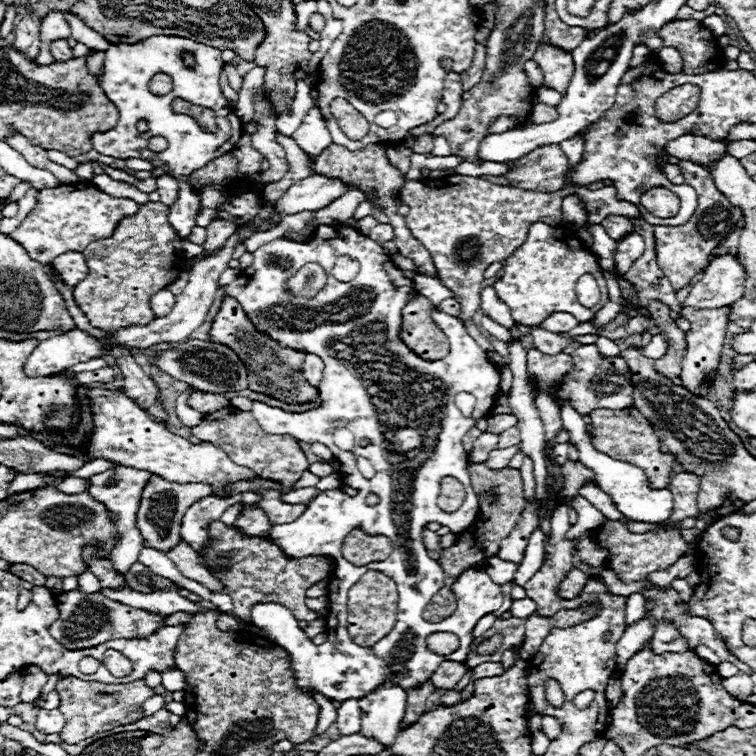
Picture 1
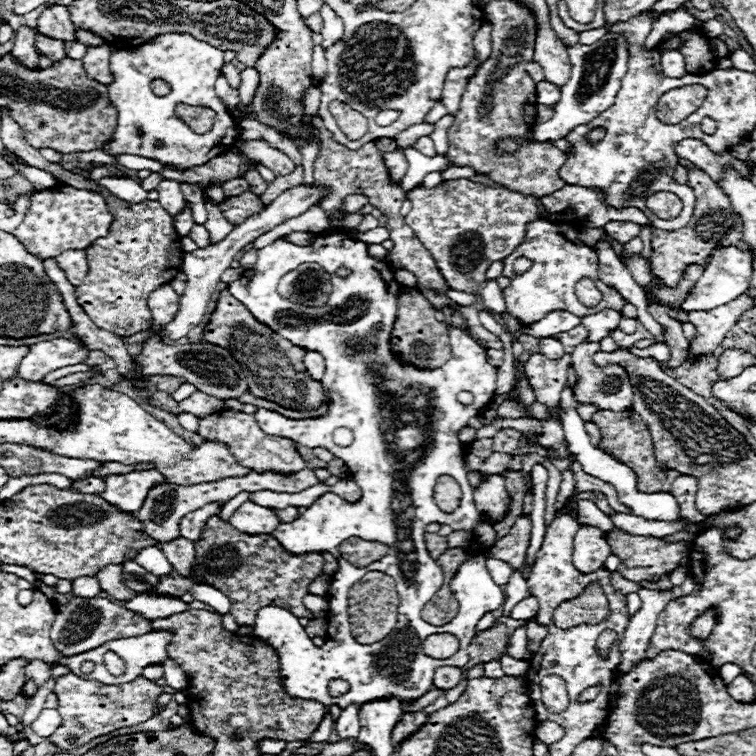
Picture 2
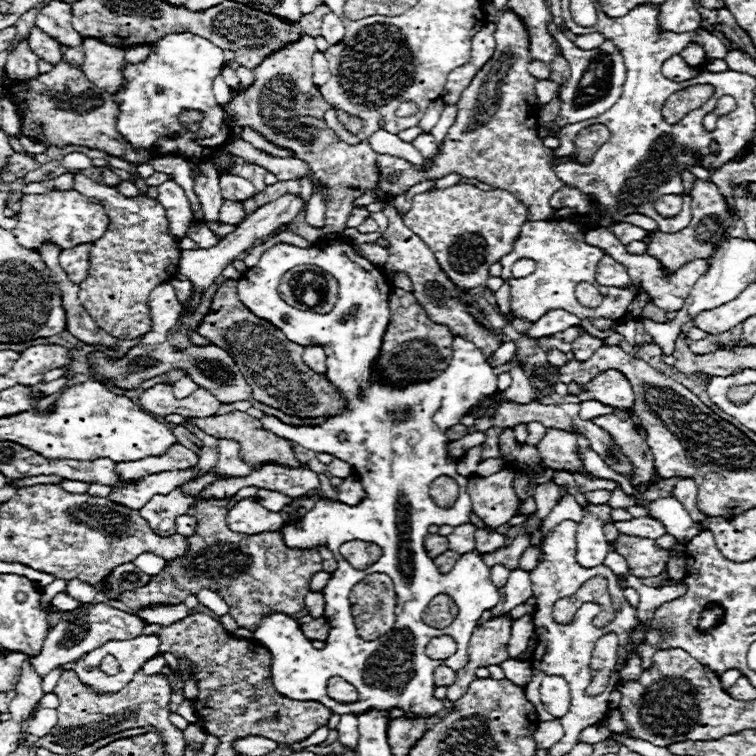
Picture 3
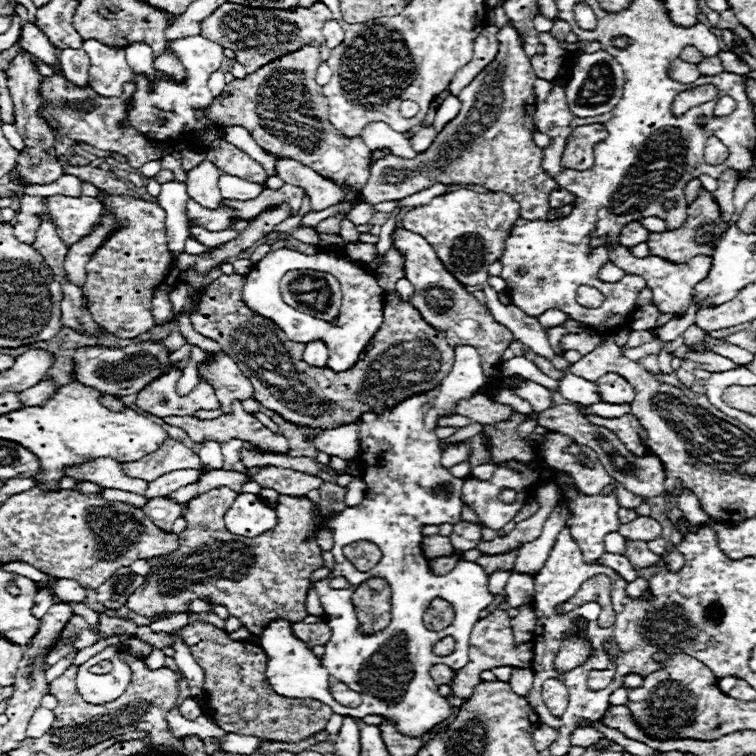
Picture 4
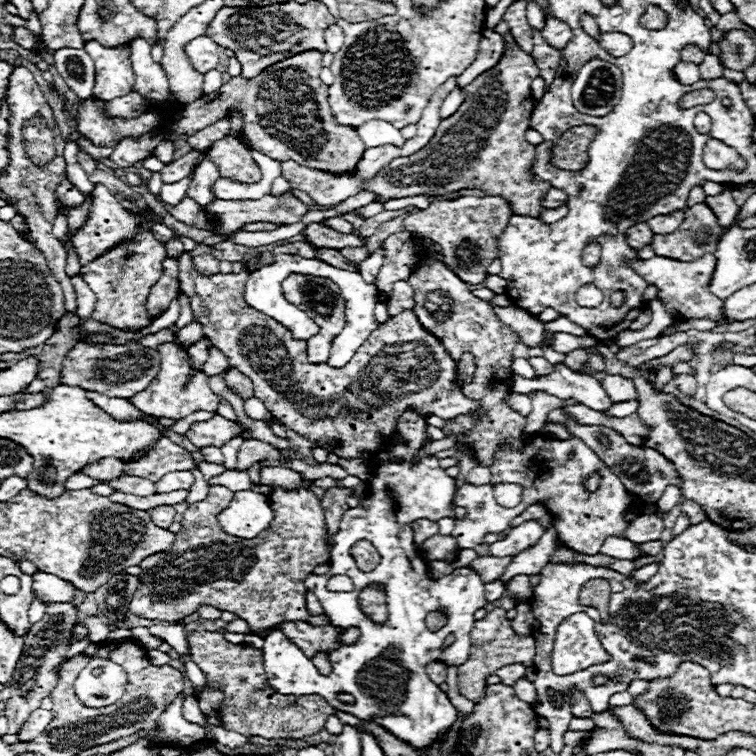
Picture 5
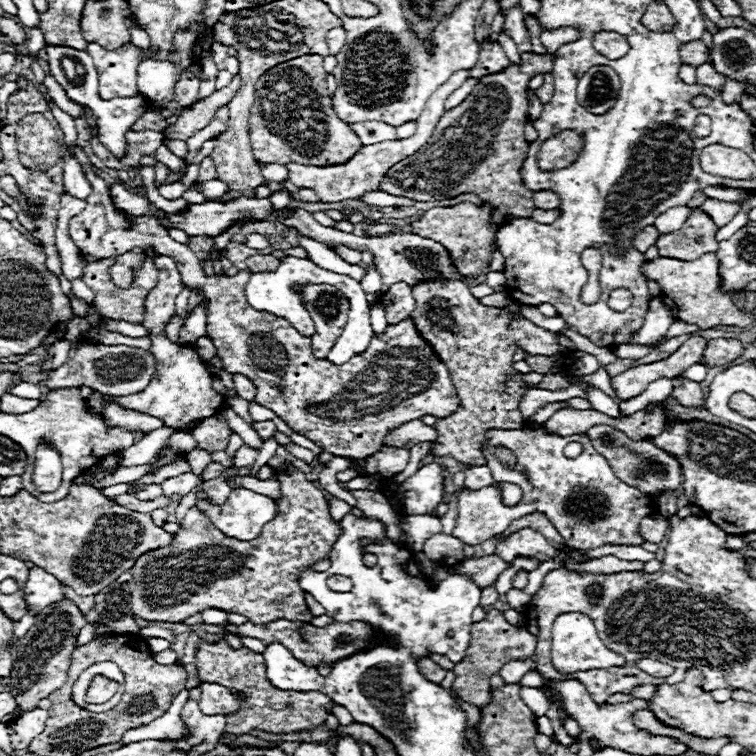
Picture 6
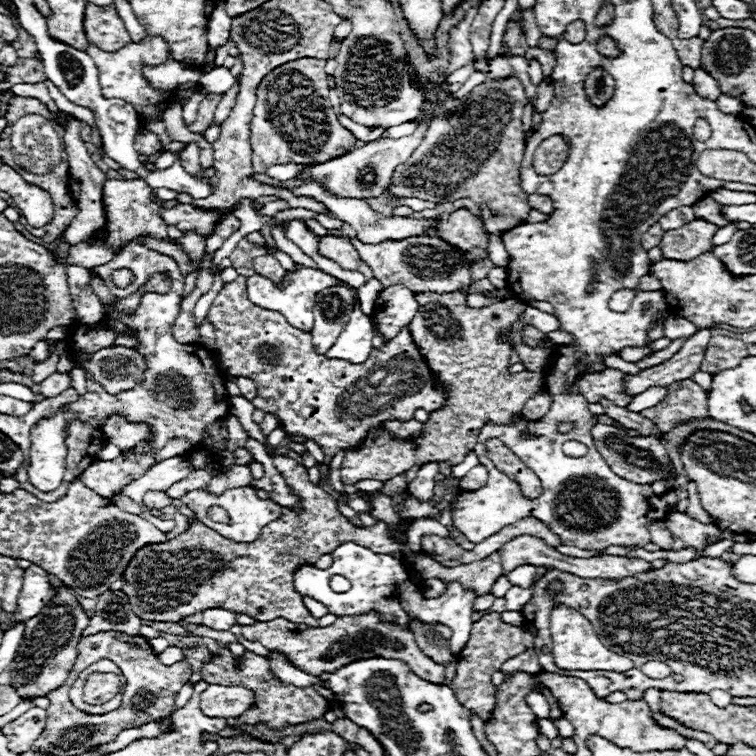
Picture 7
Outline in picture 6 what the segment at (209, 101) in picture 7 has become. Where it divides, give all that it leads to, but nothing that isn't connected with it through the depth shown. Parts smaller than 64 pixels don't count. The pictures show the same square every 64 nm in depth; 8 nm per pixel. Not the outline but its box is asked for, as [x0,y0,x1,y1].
[164,76,240,140]

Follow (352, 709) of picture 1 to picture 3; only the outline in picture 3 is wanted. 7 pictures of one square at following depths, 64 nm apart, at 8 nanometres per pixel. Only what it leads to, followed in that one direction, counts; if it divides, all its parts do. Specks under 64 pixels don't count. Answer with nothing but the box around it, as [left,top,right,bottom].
[336,714,358,750]

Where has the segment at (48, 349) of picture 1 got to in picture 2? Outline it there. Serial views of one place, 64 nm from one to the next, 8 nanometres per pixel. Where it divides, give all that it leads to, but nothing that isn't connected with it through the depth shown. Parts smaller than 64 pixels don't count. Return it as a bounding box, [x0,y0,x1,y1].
[18,338,88,380]

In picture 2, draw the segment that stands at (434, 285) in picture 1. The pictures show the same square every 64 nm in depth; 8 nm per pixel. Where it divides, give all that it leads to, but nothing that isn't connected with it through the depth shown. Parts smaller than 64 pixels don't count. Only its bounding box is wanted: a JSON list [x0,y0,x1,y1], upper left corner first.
[446,290,480,306]

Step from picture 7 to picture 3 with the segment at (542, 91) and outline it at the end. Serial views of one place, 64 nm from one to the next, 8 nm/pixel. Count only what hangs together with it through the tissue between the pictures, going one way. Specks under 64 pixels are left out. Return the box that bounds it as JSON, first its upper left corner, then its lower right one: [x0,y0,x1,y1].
[528,60,550,80]

